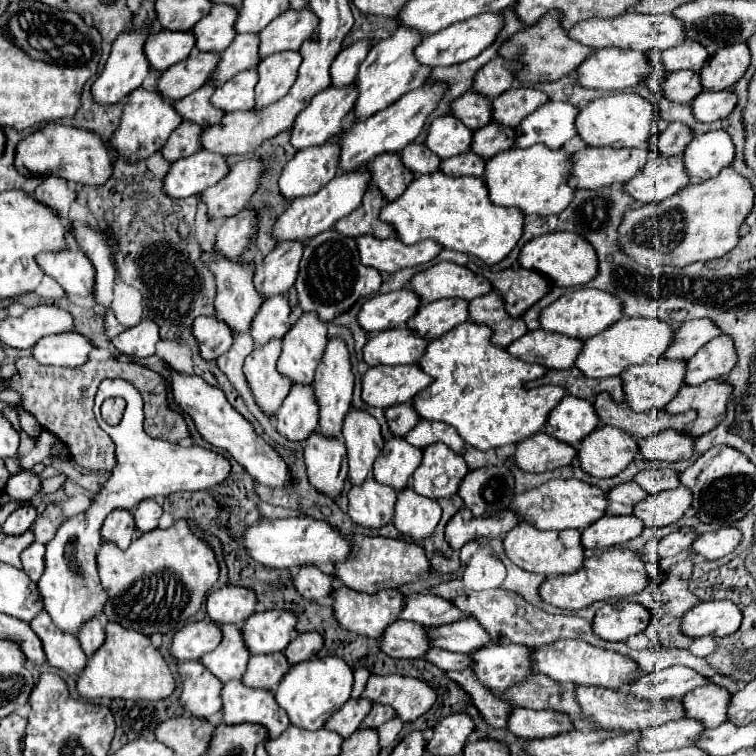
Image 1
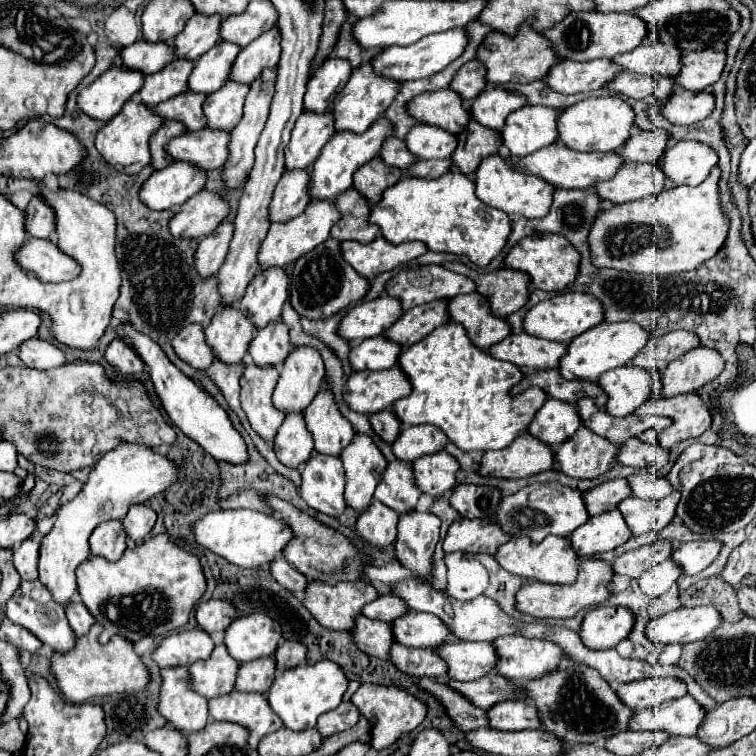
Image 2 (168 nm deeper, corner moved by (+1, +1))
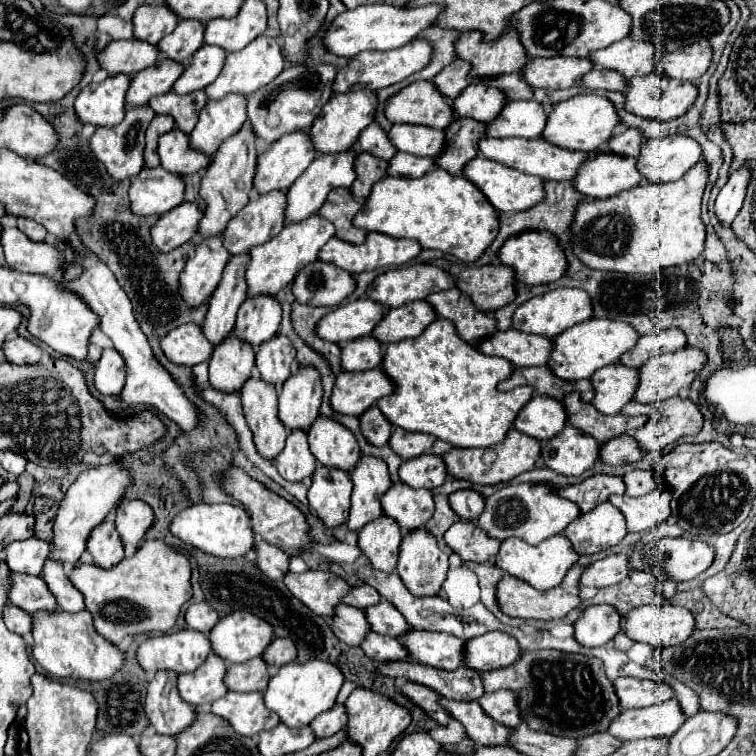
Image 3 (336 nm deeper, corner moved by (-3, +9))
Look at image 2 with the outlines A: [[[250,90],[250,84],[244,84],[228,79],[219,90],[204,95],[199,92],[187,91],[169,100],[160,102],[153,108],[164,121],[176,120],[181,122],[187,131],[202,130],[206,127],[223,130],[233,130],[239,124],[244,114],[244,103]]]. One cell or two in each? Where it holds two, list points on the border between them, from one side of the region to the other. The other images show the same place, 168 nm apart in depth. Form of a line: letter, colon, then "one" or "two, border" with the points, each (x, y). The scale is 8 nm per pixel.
A: two, border (206, 95), (202, 103), (202, 112), (206, 117), (207, 126)

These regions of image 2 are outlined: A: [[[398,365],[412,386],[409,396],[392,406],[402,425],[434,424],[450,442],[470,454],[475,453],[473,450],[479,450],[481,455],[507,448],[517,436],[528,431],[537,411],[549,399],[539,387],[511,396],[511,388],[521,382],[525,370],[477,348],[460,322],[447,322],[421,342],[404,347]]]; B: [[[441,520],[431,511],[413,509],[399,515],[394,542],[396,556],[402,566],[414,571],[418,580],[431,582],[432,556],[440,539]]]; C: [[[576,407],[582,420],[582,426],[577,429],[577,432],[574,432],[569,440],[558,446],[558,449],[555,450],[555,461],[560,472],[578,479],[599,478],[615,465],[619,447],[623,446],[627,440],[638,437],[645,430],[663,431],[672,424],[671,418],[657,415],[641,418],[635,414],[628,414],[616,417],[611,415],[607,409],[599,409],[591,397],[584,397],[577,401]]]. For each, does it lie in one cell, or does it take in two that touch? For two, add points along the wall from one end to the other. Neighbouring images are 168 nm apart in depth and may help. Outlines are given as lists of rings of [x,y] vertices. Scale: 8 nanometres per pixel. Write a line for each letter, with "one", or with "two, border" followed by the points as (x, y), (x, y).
A: one
B: one
C: two, border (582, 425), (610, 439), (618, 447)

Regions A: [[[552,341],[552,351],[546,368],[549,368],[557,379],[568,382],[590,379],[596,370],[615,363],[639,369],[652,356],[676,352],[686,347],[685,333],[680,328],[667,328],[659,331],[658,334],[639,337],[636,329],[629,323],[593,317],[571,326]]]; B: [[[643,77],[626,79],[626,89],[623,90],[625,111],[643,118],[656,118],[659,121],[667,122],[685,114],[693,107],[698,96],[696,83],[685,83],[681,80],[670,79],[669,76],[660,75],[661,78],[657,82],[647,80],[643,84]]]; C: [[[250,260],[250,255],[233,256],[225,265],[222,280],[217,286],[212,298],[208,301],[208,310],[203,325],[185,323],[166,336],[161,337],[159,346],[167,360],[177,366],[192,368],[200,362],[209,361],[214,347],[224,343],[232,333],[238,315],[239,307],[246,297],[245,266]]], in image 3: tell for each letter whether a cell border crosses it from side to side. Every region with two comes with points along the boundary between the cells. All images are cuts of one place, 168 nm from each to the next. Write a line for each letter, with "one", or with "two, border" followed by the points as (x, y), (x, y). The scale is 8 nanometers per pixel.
A: two, border (640, 337), (618, 358), (618, 362)
B: one
C: two, border (200, 326), (201, 334), (213, 347)

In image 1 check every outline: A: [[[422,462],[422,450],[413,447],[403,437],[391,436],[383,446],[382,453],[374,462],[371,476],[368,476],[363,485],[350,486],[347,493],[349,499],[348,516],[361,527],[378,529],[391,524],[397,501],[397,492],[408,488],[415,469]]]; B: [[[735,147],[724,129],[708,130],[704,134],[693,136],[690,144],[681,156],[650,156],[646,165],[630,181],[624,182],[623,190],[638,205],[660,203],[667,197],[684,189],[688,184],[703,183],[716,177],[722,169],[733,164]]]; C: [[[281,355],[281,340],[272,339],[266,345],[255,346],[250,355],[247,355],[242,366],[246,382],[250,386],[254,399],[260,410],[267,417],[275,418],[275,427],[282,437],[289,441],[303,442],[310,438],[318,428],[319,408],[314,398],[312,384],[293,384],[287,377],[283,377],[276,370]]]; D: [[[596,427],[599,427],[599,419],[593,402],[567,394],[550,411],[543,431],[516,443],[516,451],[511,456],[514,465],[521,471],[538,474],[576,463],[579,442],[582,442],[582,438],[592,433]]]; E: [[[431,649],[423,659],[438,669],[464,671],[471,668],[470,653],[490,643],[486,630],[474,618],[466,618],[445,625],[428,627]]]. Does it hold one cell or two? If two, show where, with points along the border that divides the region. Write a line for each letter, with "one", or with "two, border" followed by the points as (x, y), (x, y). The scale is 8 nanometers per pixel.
A: two, border (371, 476), (378, 482), (393, 488), (396, 492)
B: two, border (682, 155), (682, 163), (690, 183)
C: two, border (293, 384), (274, 413), (275, 417)
D: two, border (542, 431), (559, 440), (576, 448)
E: two, border (431, 648), (436, 646), (469, 655)

